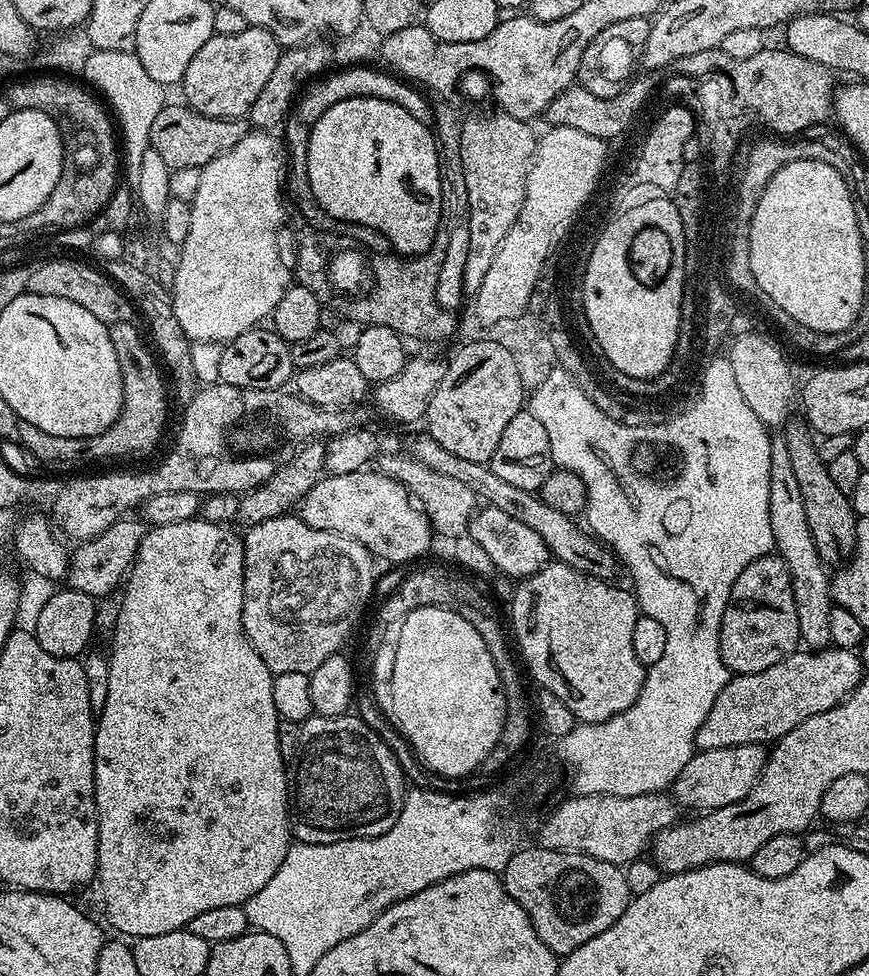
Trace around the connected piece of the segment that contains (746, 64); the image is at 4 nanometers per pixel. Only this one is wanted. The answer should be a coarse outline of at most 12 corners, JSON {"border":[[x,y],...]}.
{"border":[[721,47],[678,58],[686,76],[727,76],[778,129],[825,123],[832,69],[787,47]]}

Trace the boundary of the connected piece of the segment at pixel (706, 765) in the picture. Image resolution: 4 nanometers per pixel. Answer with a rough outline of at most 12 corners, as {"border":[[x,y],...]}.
{"border":[[759,744],[697,751],[670,795],[684,810],[730,806],[764,769]]}

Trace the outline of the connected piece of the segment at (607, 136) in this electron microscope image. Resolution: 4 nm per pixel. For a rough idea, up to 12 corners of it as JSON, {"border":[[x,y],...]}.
{"border":[[649,75],[598,98],[579,82],[542,113],[545,125],[613,142],[652,95]]}

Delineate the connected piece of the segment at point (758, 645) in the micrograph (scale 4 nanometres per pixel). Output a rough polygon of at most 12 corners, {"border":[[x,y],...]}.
{"border":[[776,554],[738,574],[722,662],[754,674],[797,651],[798,610]]}

